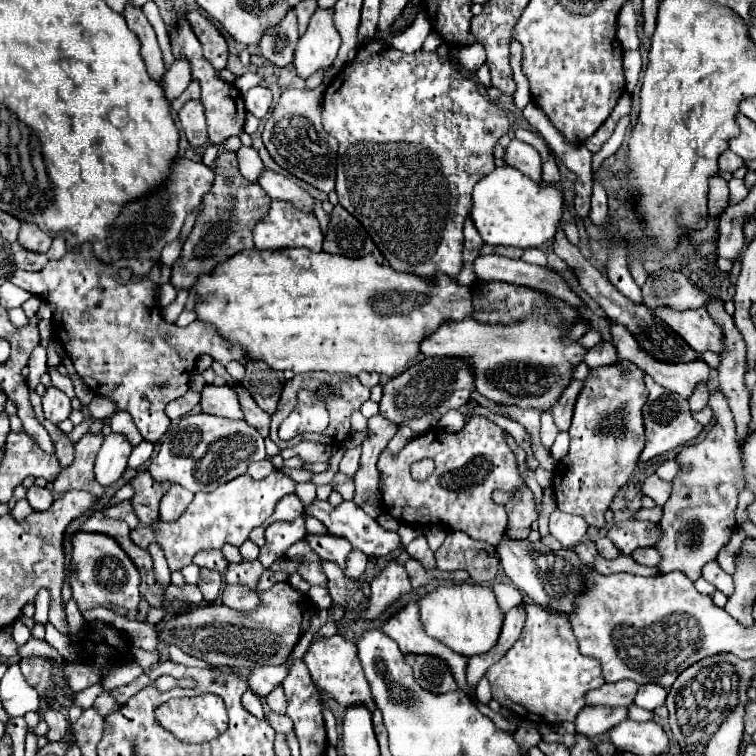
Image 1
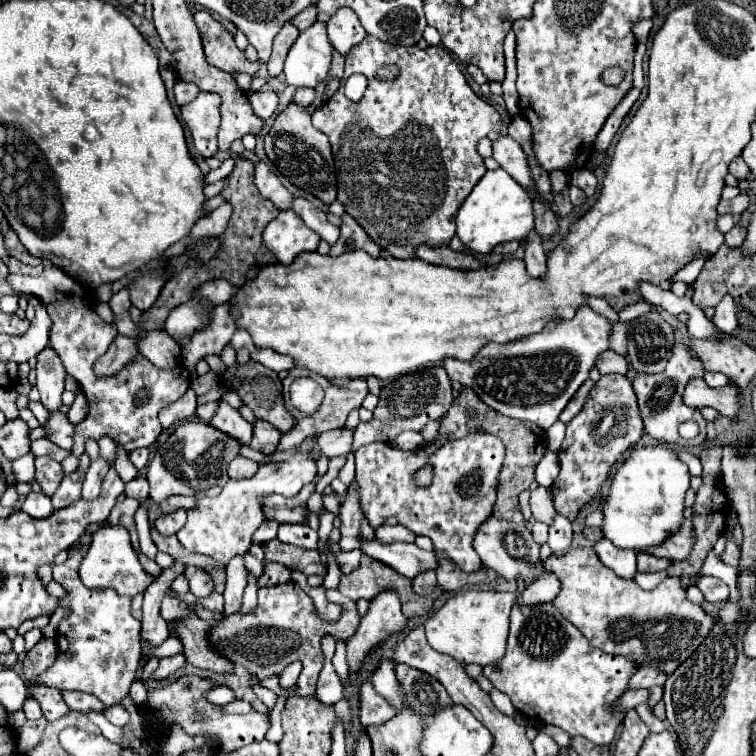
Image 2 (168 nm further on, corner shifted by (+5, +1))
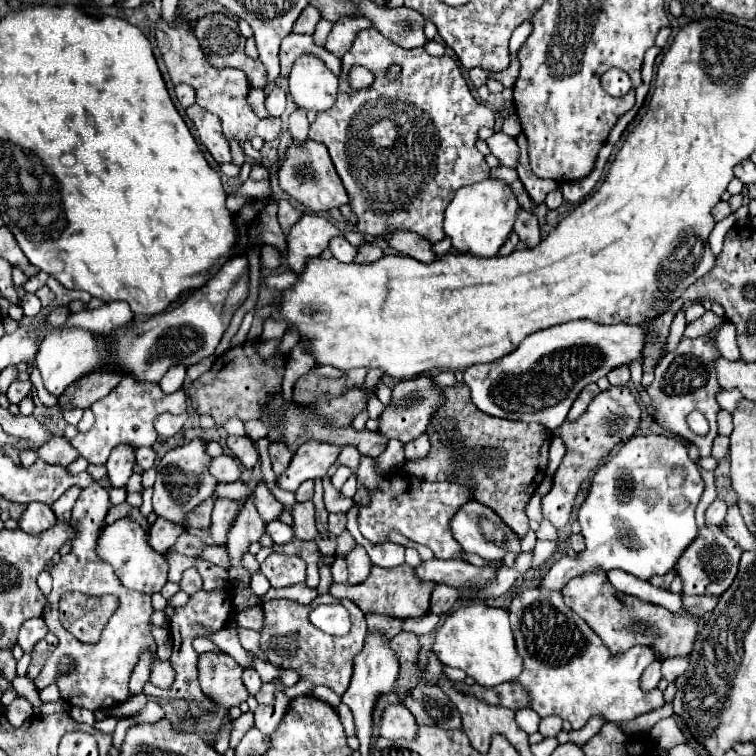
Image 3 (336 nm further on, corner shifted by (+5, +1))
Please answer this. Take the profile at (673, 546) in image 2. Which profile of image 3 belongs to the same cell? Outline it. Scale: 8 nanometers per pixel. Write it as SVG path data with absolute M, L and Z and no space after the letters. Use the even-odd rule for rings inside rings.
M705 525L703 529L699 529L695 541L683 551L683 555L675 563L683 579L683 595L721 595L737 575L741 553L743 549L733 539L729 539L719 527Z

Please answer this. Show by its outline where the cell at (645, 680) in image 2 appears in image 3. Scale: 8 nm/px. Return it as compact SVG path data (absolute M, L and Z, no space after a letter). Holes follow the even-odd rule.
M681 657L663 659L663 661L661 661L661 675L663 675L663 679L667 679L667 681L671 683L671 681L675 681L679 675L685 673L687 665L689 665L687 657L685 657L685 659L681 659Z

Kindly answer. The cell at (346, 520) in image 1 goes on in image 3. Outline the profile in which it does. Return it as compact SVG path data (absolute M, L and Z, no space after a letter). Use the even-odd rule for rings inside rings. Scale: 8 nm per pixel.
M431 559L419 563L415 569L417 579L421 581L433 581L441 585L451 585L451 587L481 587L485 581L495 577L495 569L491 567L475 567L465 561L441 561L441 559Z

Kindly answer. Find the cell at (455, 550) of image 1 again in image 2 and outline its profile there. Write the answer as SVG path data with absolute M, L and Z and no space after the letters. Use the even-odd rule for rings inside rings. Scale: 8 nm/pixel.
M437 555L437 557L439 557L437 581L445 591L461 591L473 583L485 581L485 569L481 569L477 573L465 573L459 567L455 567L455 563L451 559L447 559L445 555Z

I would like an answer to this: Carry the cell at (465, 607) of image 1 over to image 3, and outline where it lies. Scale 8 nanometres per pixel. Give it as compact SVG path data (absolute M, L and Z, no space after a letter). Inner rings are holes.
M473 603L459 607L453 611L445 623L437 629L435 655L443 665L459 667L469 677L473 677L479 685L495 687L505 681L515 681L521 673L521 657L517 655L511 625L509 625L509 613L501 607L487 607L483 603Z

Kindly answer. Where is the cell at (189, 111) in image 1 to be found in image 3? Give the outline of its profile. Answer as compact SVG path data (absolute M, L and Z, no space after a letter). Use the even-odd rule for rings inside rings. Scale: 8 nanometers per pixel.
M197 103L191 105L191 107L187 107L185 113L195 123L195 129L199 131L199 139L207 147L207 151L213 155L213 159L217 163L231 163L229 145L223 139L221 121L217 119L217 115L213 115L211 111L199 107Z

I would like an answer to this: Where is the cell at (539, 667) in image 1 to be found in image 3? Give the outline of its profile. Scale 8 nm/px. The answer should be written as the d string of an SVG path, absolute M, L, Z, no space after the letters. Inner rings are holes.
M525 589L511 599L511 629L515 635L517 653L523 659L523 671L515 679L529 695L529 707L539 715L557 715L571 723L573 729L581 729L587 719L595 713L601 713L607 721L629 721L645 711L657 709L663 705L663 693L659 689L651 693L643 693L639 689L639 677L643 671L657 659L653 649L649 647L633 647L627 653L611 655L609 649L601 643L601 639L591 631L591 627L577 617L563 603L563 595L559 591L541 591L541 589Z

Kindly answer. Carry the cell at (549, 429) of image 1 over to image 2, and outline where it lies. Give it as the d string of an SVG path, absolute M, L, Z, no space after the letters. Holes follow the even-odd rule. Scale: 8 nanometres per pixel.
M547 451L543 455L543 459L541 459L541 463L537 465L537 479L535 481L541 487L551 487L553 481L555 481L555 477L557 477L557 469L559 469L559 465L557 465L557 453Z

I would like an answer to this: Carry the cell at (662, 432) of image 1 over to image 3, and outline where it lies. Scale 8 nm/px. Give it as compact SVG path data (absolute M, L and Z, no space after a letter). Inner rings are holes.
M683 337L677 349L667 353L661 359L661 363L655 367L655 381L649 387L645 387L645 393L649 395L651 405L655 409L655 421L669 433L691 441L701 451L701 457L707 457L711 453L711 443L717 435L715 415L719 411L719 405L715 401L715 393L719 389L719 383L717 377L713 375L713 359L717 357L719 353L713 345L707 343L707 337L697 337L697 339ZM691 411L701 411L709 421L709 433L705 437L697 437L689 431L685 417Z

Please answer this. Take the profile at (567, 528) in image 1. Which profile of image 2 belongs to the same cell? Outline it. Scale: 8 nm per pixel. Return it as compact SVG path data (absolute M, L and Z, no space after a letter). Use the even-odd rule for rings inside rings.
M557 515L553 519L553 525L549 527L549 541L547 545L551 547L553 553L561 553L569 547L573 539L573 529L571 529L571 521L565 519L563 515Z

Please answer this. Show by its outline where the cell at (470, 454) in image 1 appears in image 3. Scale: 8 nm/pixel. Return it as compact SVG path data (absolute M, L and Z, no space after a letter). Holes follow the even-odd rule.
M361 455L357 467L357 483L363 485L369 493L369 503L361 505L353 501L357 507L357 523L363 537L371 543L387 541L391 529L399 529L405 537L415 543L427 545L437 559L463 559L463 547L455 541L451 533L451 519L461 509L461 505L473 501L473 487L469 483L453 483L453 481L425 481L417 475L401 475L401 473L379 473L375 471L375 457Z

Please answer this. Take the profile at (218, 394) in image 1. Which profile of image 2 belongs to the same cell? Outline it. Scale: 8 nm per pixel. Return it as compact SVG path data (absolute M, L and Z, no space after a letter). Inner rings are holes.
M221 401L217 415L209 421L215 429L223 431L225 435L237 439L241 445L249 445L253 437L253 427L239 415L237 409L229 407L225 401Z

